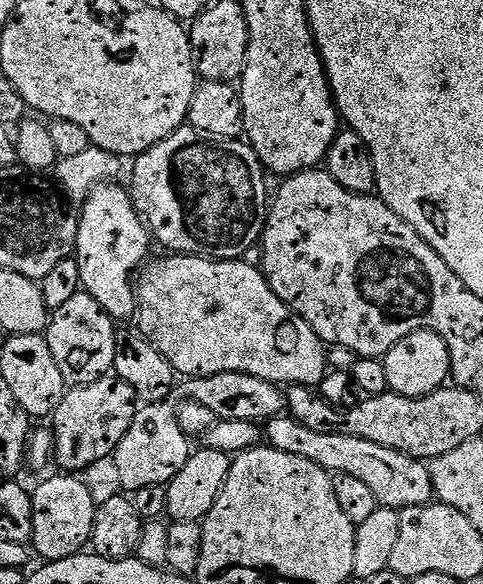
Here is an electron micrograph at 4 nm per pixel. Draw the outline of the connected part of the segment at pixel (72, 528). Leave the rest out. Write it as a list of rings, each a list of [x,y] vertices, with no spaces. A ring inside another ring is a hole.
[[[56,475],[60,477],[48,477],[36,490],[31,490],[30,500],[32,503],[32,536],[31,548],[37,558],[45,562],[61,561],[67,557],[75,557],[76,554],[85,552],[89,548],[94,531],[94,519],[98,508],[97,498],[92,498],[92,493],[79,480],[76,475]]]

